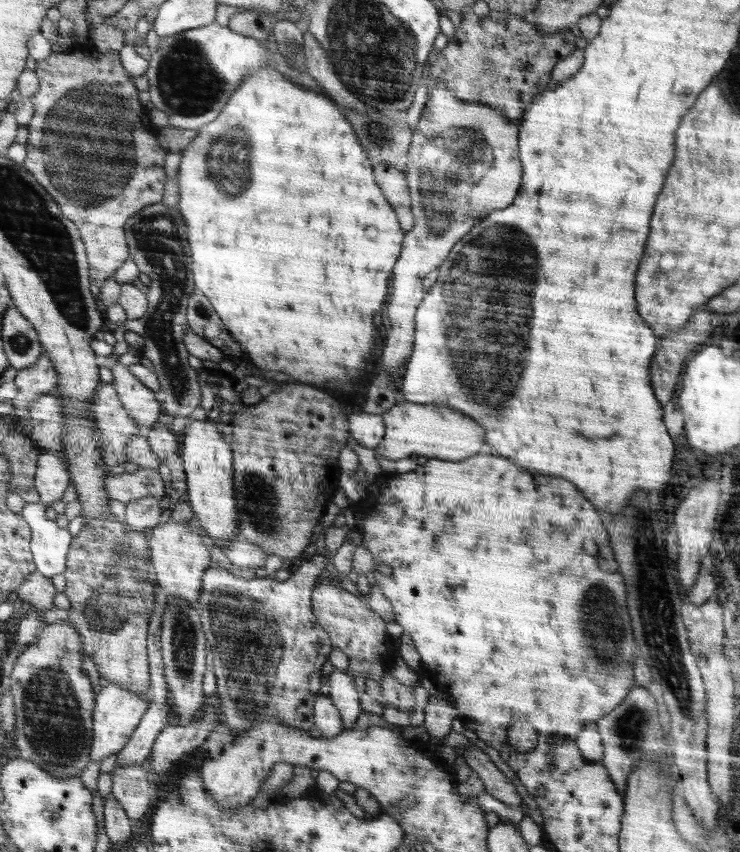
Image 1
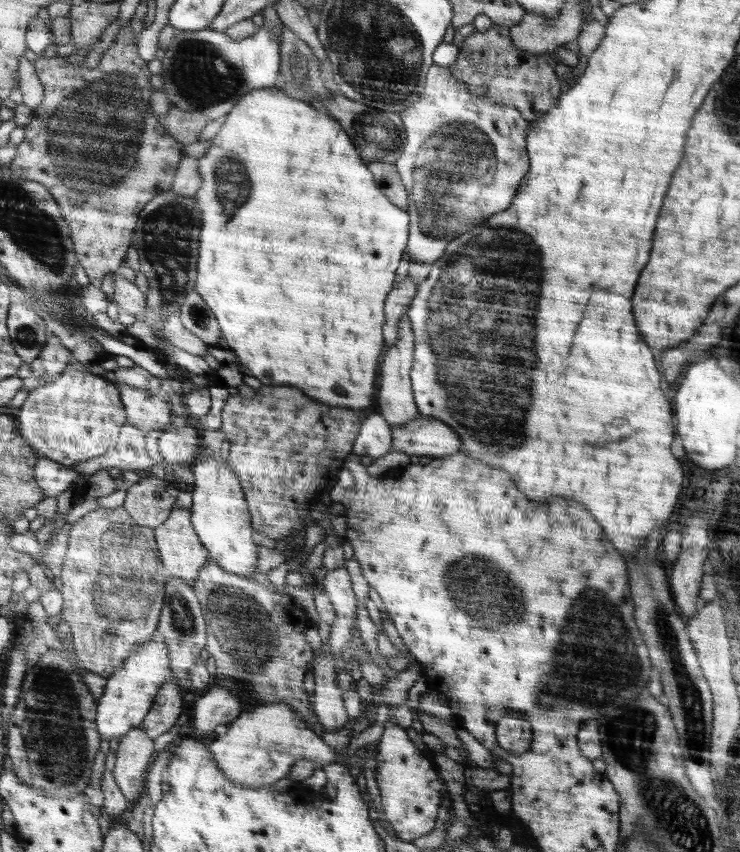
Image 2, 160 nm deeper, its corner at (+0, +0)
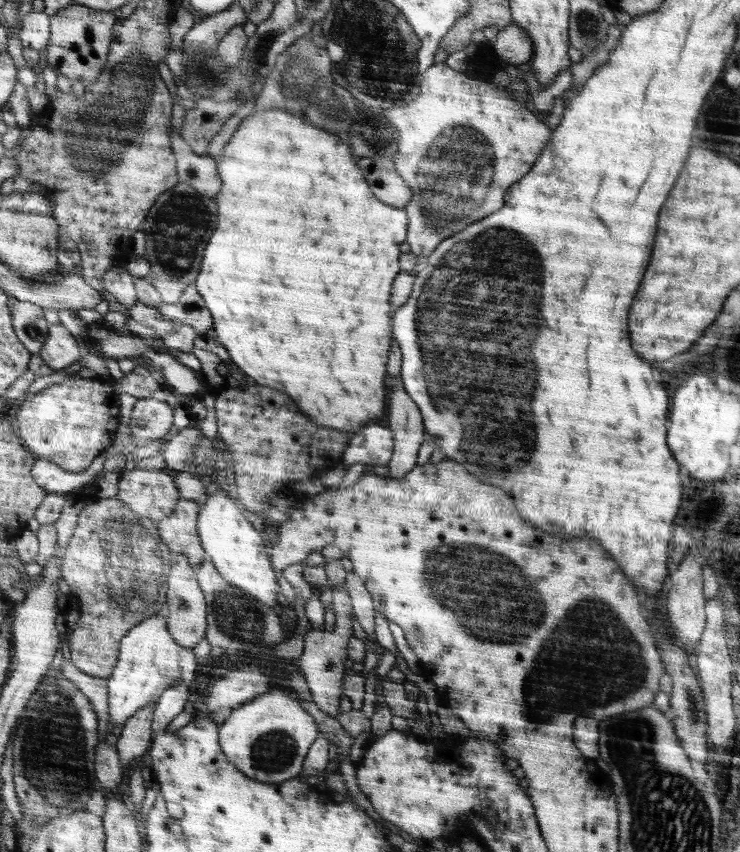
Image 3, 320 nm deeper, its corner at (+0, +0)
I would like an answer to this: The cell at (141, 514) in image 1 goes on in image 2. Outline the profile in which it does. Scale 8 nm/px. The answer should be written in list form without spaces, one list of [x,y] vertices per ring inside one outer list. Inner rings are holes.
[[[148,475],[126,491],[122,507],[136,523],[154,530],[168,518],[171,509],[175,509],[178,493],[170,477],[163,479]]]

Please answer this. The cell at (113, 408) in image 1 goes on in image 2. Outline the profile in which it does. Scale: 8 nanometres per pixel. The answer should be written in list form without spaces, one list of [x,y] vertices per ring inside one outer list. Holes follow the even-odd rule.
[[[69,365],[58,378],[30,391],[16,417],[20,434],[41,457],[71,468],[116,446],[118,432],[127,417],[122,403],[118,386],[112,381],[90,372],[78,372]]]

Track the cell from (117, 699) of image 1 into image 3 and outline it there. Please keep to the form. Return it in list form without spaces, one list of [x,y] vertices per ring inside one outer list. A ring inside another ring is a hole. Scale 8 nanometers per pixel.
[[[165,612],[134,625],[123,636],[119,645],[119,660],[114,672],[107,678],[108,724],[114,728],[127,725],[144,706],[155,706],[168,688],[192,684],[200,660],[192,649],[180,646],[170,633]]]

